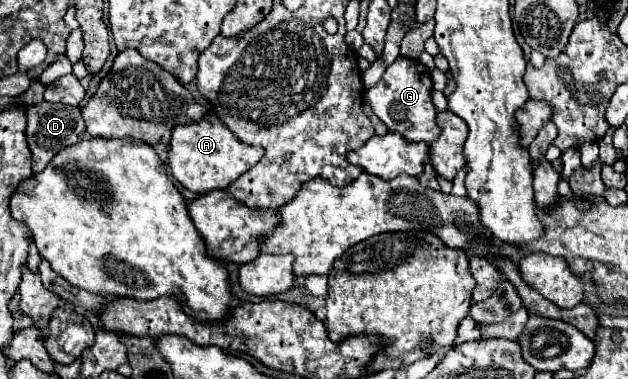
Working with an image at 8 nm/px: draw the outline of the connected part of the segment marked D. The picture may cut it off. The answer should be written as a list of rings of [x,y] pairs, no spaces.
[[[38,102],[34,106],[28,106],[26,110],[28,116],[28,128],[26,128],[26,136],[28,136],[28,146],[32,150],[32,172],[40,172],[46,168],[46,164],[52,160],[52,156],[56,152],[60,152],[62,148],[80,142],[86,136],[86,126],[84,120],[80,116],[80,106],[72,108],[68,104],[50,104],[50,102]]]

